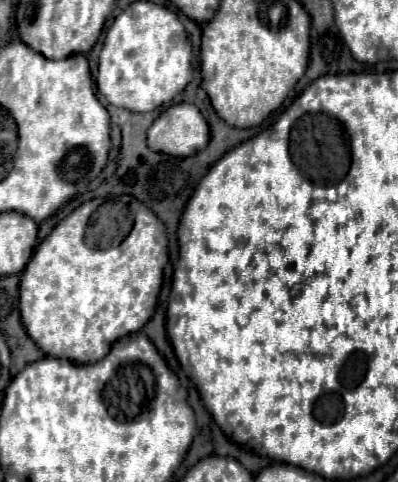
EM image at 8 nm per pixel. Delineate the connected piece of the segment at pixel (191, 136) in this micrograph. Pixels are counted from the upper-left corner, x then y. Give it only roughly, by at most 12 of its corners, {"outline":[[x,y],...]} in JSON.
{"outline":[[194,104],[170,106],[148,130],[154,152],[192,156],[208,144]]}

